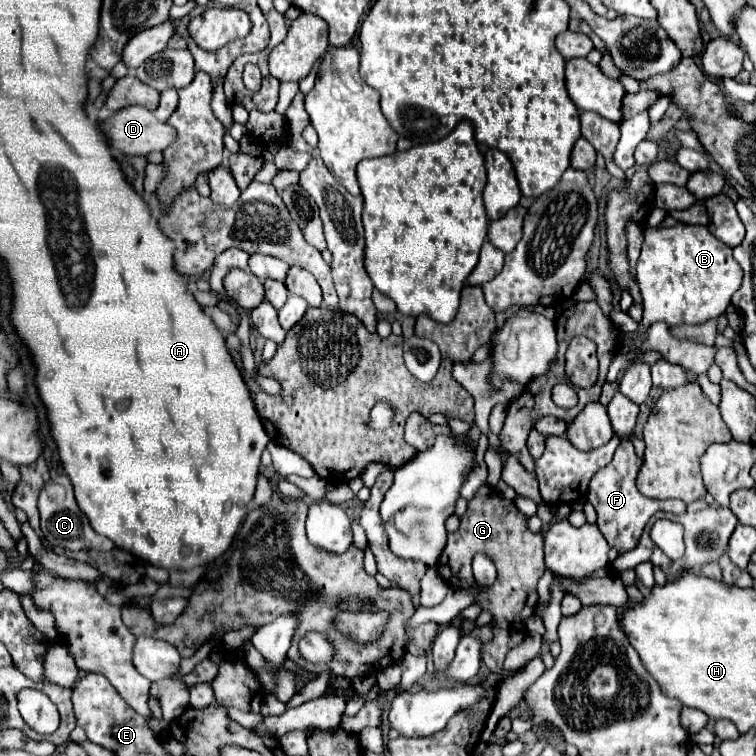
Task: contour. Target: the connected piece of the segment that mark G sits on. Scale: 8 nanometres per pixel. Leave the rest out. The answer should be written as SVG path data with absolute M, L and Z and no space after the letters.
M482 485L476 497L468 503L468 511L462 517L460 529L456 533L448 533L448 543L438 561L438 571L442 579L450 587L468 589L468 585L474 583L470 563L476 553L490 555L498 569L494 585L484 589L484 593L478 597L478 603L484 607L484 611L490 611L494 615L494 639L492 643L484 645L482 661L492 673L502 675L500 677L502 683L504 679L520 673L520 671L504 671L502 663L506 653L526 639L524 621L534 615L538 603L536 585L544 573L544 539L540 533L528 531L526 515L518 511L514 501L504 499L492 487Z

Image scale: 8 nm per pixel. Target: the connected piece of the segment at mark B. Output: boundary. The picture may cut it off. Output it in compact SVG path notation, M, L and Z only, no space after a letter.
M668 215L658 227L644 231L636 281L643 299L643 318L637 331L646 332L656 321L698 325L720 317L742 283L742 271L732 257L732 249L718 241L708 227L686 225Z

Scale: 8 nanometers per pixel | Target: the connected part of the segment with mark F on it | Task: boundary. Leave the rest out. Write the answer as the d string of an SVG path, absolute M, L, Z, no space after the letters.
M626 438L621 440L616 455L612 463L608 463L608 467L600 469L592 481L590 481L590 489L588 489L588 501L594 505L598 519L596 519L596 527L600 529L600 533L606 537L606 541L610 545L616 545L619 554L630 551L636 547L644 525L648 523L648 517L652 517L659 511L671 512L681 515L686 511L687 505L680 499L672 499L672 501L660 501L660 499L650 499L644 497L638 489L636 489L636 475L642 467L642 459L636 455L636 451L632 442Z

